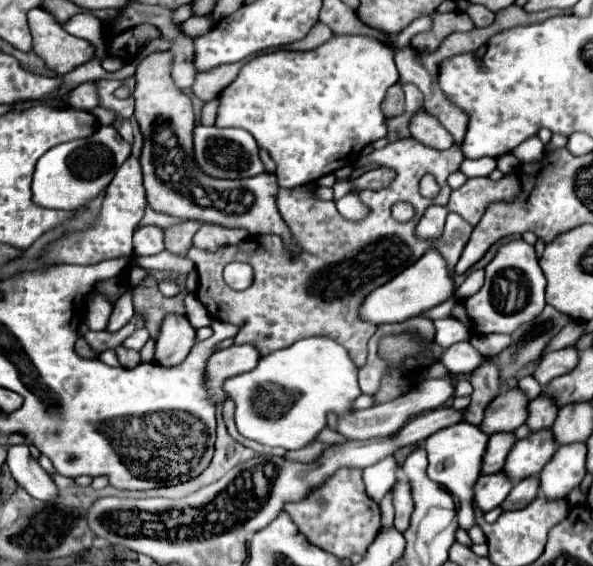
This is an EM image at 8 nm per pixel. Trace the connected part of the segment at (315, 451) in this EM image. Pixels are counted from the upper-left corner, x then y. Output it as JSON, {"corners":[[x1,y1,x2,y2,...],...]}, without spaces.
{"corners":[[316,441,316,443,308,445,300,451,286,451,284,459,288,459,288,461,292,461,292,459,318,459,326,447,330,447,330,445,322,443,322,441]]}

